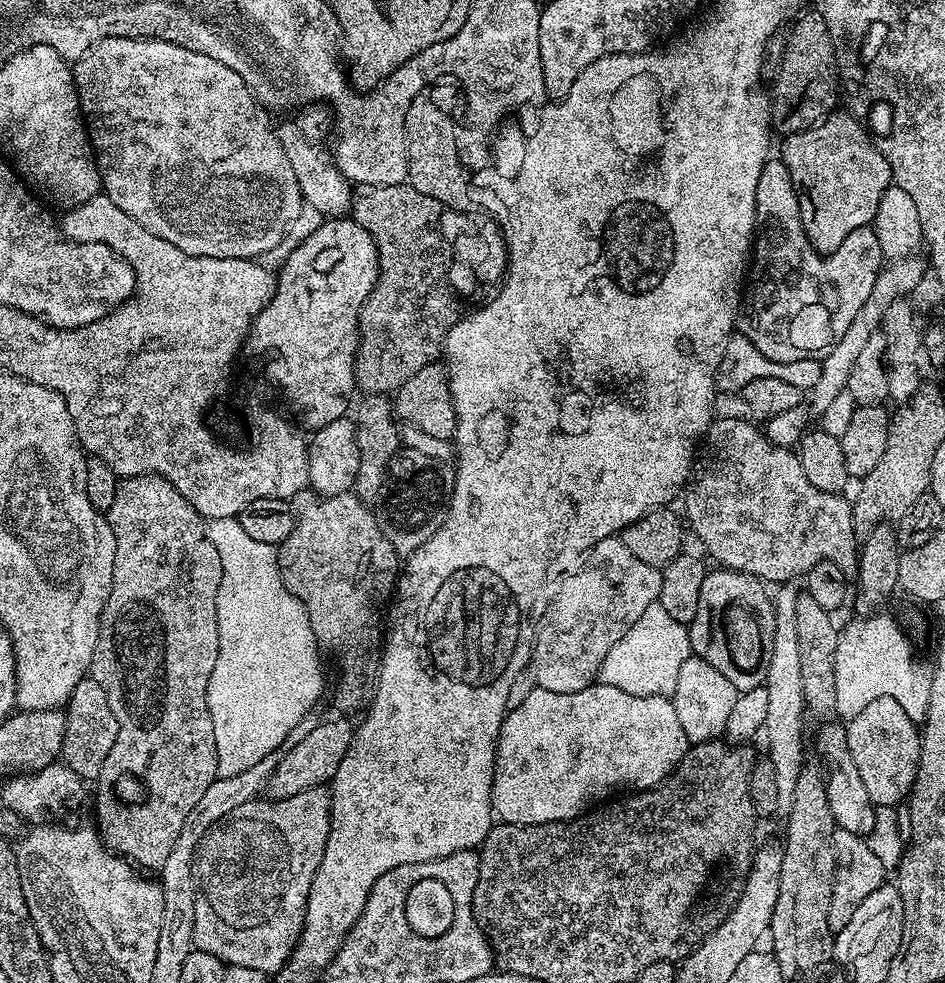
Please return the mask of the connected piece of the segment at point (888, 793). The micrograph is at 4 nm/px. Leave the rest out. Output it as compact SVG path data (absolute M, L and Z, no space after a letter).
M878 698L874 702L870 702L866 706L862 706L862 711L847 721L846 731L848 734L848 749L850 750L850 758L854 758L854 766L858 766L858 774L862 778L862 783L866 785L866 794L870 794L873 804L881 808L891 808L893 806L903 805L907 801L909 792L912 791L912 784L916 781L916 771L920 765L920 733L917 721L910 718L910 714L906 714L906 710L902 710L902 706L898 706L898 702L894 702L894 698Z

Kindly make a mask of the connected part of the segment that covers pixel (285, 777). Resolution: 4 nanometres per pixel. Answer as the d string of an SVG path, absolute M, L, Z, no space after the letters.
M347 719L324 720L313 723L305 736L299 737L296 745L287 753L281 755L274 774L270 774L266 785L266 796L269 800L294 798L294 794L302 794L302 790L323 788L334 778L342 758L346 758L346 750L350 750L350 742L354 731L353 725L347 724Z

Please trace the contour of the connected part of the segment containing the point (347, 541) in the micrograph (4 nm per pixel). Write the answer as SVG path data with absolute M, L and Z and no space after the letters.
M311 490L299 492L291 501L296 513L294 530L290 538L278 545L282 582L302 606L310 618L310 630L314 630L316 645L321 653L336 659L336 689L332 700L337 713L356 712L367 709L376 693L376 675L380 669L382 651L382 621L394 595L398 573L402 568L401 557L397 556L392 543L382 534L375 511L352 492L333 496L317 496Z

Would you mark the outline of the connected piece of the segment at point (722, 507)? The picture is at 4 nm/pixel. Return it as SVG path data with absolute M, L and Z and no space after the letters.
M744 418L739 420L713 419L712 424L702 437L702 443L699 445L692 466L692 474L682 492L685 512L683 515L686 517L687 527L690 529L691 535L693 532L704 543L705 550L717 560L715 563L721 568L733 568L735 572L749 572L757 581L769 580L772 586L795 581L797 579L795 576L803 577L806 569L813 568L815 564L823 560L834 562L834 566L838 566L850 578L856 576L858 569L858 536L856 540L856 535L858 535L858 529L855 522L852 521L851 503L847 499L844 501L844 498L843 495L835 492L818 490L818 486L814 486L810 482L810 478L806 478L799 455L791 447L776 447L755 423Z

